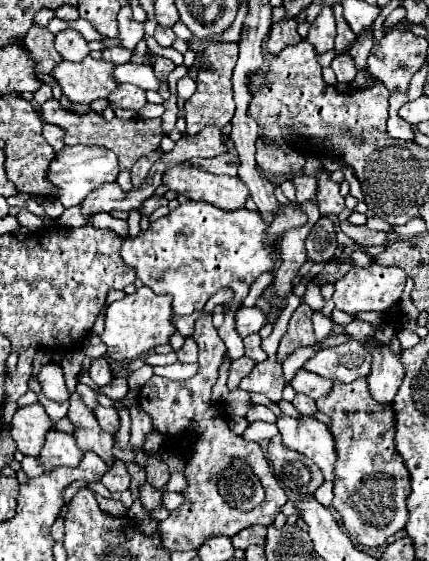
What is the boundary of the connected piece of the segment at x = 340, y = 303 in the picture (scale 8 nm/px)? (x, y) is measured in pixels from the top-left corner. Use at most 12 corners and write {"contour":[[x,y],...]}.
{"contour":[[375,262],[335,282],[335,308],[355,316],[401,300],[405,270]]}

